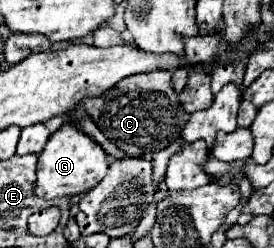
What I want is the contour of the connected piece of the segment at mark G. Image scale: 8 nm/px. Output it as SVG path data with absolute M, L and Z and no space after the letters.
M66 121L58 131L54 131L48 137L48 143L38 155L38 171L36 171L38 179L36 179L34 193L42 199L56 199L62 195L86 193L102 181L108 165L110 161L106 151L90 135L86 135L76 123Z

